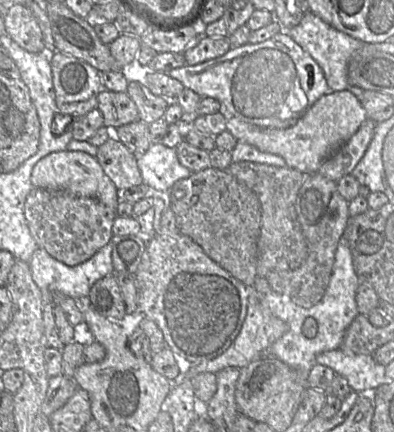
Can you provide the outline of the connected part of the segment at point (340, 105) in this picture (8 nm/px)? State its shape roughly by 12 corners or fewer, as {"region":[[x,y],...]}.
{"region":[[329,91],[292,127],[230,117],[226,129],[286,166],[316,173],[367,119]]}

